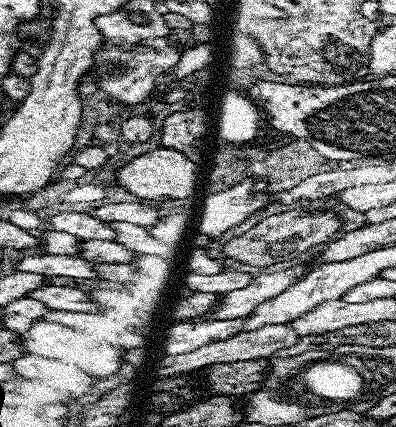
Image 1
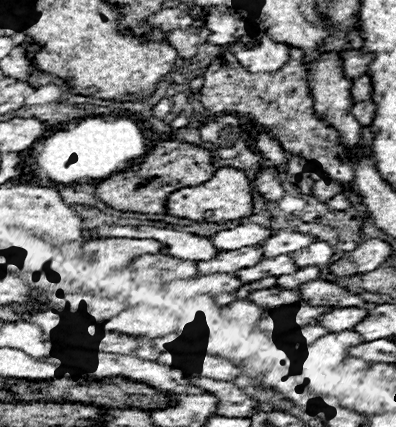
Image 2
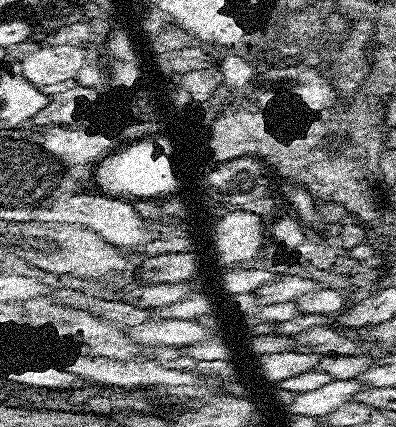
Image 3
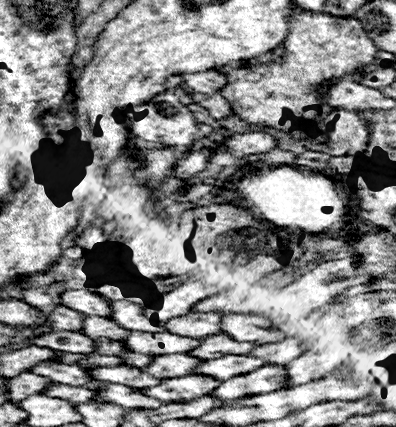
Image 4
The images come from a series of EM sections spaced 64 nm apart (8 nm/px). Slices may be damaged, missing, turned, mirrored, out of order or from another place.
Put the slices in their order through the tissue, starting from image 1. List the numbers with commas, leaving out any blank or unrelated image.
1, 4, 2, 3

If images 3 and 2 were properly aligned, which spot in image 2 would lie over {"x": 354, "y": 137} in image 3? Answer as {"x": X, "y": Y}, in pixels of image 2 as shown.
{"x": 314, "y": 95}

